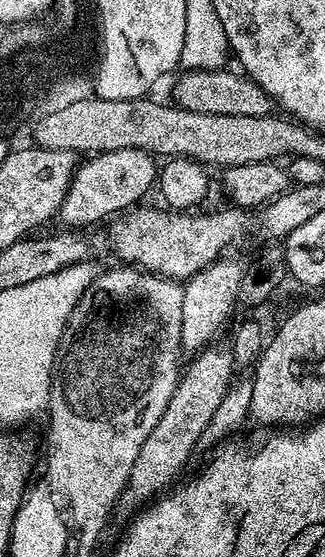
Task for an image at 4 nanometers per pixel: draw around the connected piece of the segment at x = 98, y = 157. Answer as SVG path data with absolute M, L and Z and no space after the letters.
M118 148L112 152L96 152L78 165L61 202L57 216L67 226L93 224L97 220L114 217L138 205L147 191L152 191L157 180L157 160L154 155L140 148Z

